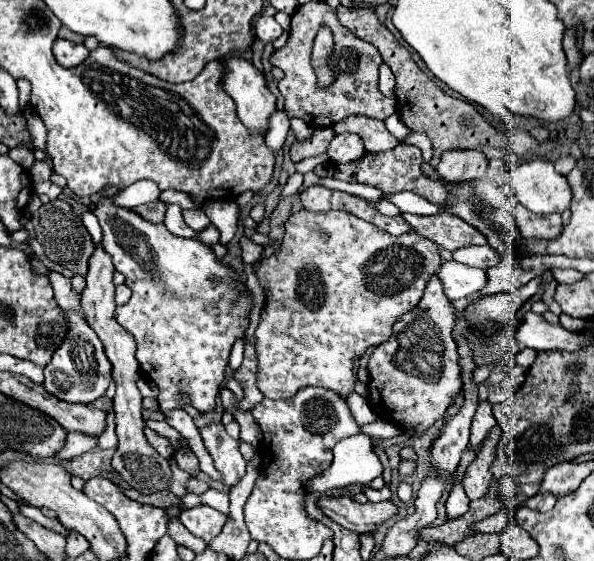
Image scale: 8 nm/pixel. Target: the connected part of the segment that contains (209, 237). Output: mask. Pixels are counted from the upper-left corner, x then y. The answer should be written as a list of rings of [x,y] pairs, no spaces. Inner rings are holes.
[[[208,225],[206,229],[202,229],[202,231],[198,233],[198,239],[200,239],[204,245],[216,245],[216,243],[218,243],[218,237],[220,237],[220,233],[218,233],[218,229],[216,229],[214,225]]]

